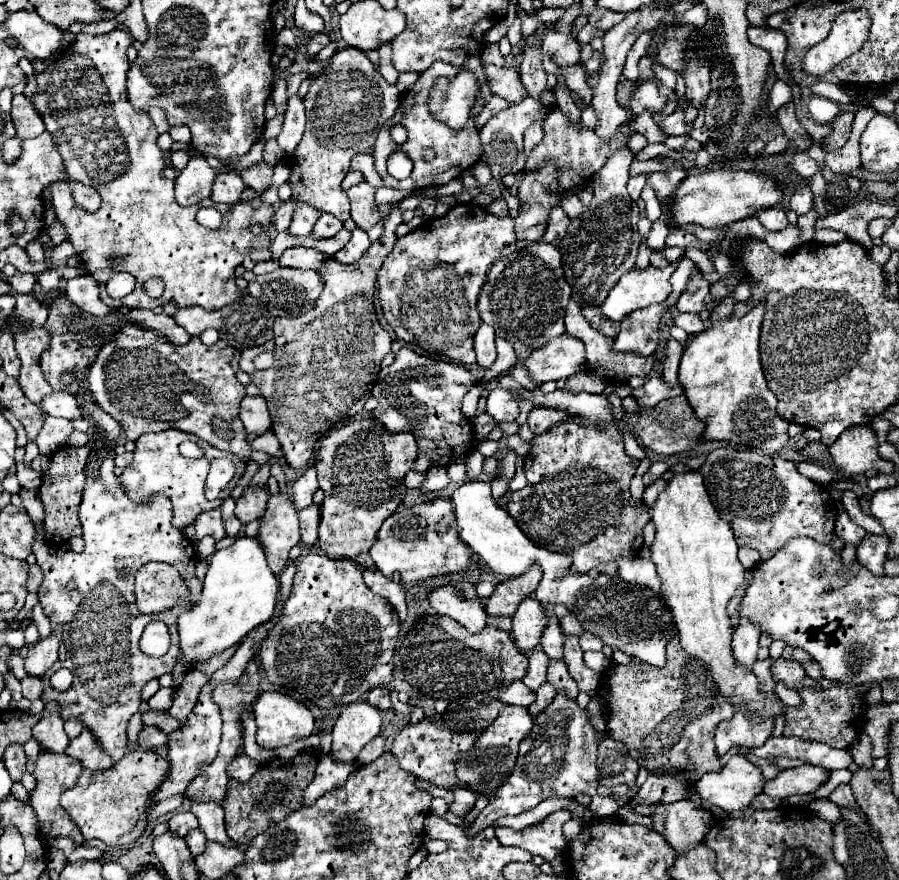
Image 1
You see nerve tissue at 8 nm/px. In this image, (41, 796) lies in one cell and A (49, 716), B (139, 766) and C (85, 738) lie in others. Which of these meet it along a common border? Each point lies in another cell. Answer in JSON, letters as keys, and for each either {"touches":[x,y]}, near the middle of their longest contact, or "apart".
{"A":{"touches":[52,750]},"B":{"touches":[66,810]},"C":{"touches":[77,758]}}

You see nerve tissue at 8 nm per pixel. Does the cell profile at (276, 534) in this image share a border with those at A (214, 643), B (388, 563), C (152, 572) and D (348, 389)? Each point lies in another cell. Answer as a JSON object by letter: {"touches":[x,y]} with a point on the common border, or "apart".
{"A":{"touches":[266,558]},"B":"apart","C":"apart","D":"apart"}

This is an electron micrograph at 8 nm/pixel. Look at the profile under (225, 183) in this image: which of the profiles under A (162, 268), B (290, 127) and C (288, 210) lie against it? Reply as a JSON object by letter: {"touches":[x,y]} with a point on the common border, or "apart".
{"A":{"touches":[223,202]},"B":"apart","C":"apart"}

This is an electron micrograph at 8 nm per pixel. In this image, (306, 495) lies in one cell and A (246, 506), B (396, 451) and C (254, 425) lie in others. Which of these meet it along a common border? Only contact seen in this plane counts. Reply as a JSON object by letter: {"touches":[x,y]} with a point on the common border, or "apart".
{"A":"apart","B":{"touches":[315,474]},"C":"apart"}

